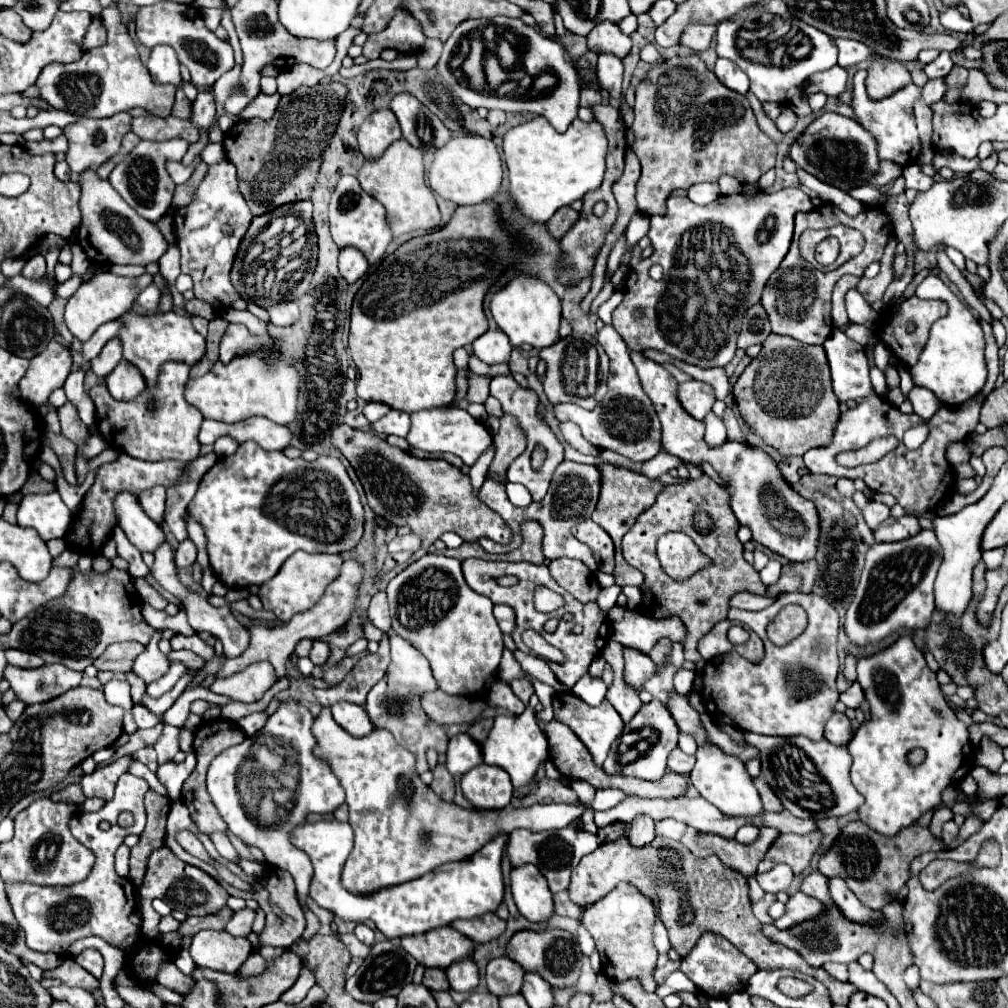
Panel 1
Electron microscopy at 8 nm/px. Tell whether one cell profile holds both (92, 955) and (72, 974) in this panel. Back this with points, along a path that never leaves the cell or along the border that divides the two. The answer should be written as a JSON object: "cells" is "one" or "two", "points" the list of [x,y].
{"cells":"two","points":[[74,958],[80,967],[83,967],[94,975],[96,979],[100,980]]}

